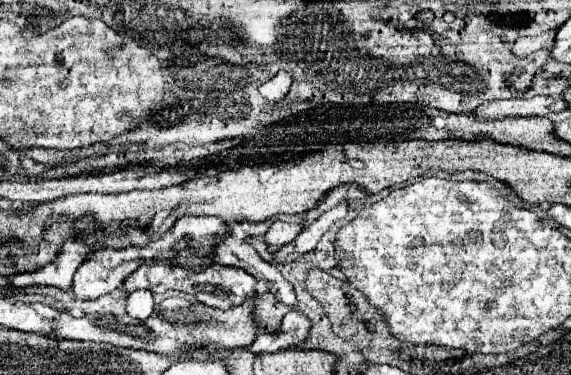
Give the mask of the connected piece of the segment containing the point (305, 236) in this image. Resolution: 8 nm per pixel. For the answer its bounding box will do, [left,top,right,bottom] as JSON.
[273,200,347,262]

